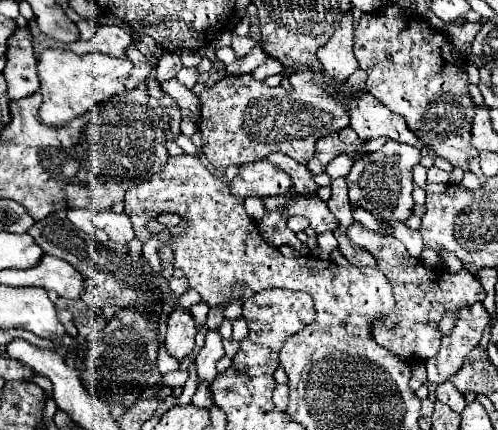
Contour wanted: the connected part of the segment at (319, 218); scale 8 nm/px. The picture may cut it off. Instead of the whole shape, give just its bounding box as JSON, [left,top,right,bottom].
[261,194,337,234]

